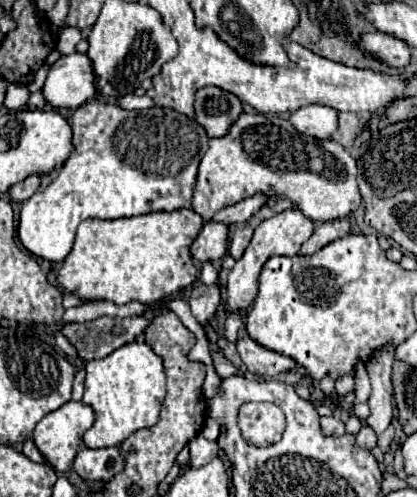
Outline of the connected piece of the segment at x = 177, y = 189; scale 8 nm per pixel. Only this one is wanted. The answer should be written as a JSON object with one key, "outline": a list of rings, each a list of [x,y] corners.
{"outline":[[[91,99],[75,109],[71,127],[75,149],[65,161],[59,177],[49,187],[29,197],[21,207],[17,235],[29,253],[47,261],[63,261],[73,247],[77,225],[91,217],[119,219],[145,215],[151,211],[175,211],[181,207],[191,207],[195,173],[209,141],[205,129],[195,119],[163,107],[125,111],[105,99]]]}

